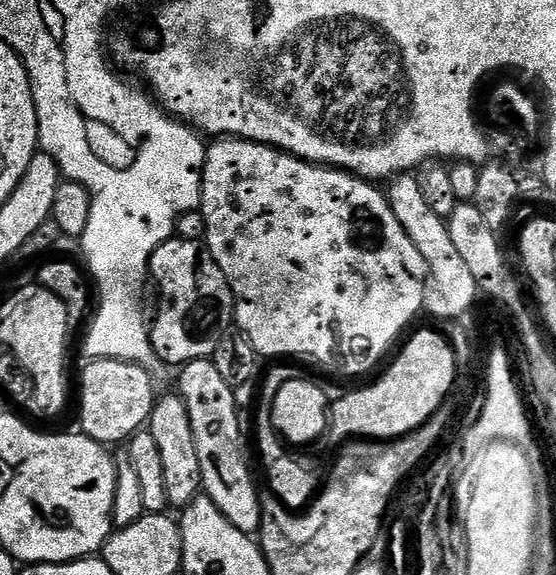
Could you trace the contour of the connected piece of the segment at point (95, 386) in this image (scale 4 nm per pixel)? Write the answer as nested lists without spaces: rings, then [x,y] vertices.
[[[91,359],[86,362],[83,374],[79,377],[79,425],[78,428],[89,439],[108,447],[115,444],[126,443],[131,440],[131,436],[140,432],[150,422],[151,412],[157,400],[157,393],[151,390],[152,374],[142,369],[139,365],[134,365],[128,361],[118,361],[117,359]]]

